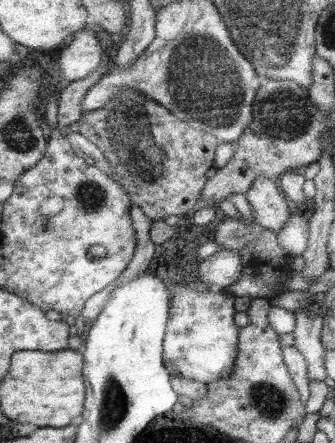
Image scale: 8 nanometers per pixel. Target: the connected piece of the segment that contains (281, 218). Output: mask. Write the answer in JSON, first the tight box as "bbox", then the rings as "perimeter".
{"bbox":[245,177,293,234],"perimeter":[[[258,177],[245,195],[256,217],[255,222],[278,234],[286,227],[293,215],[290,212],[293,204],[282,191],[278,180]]]}

